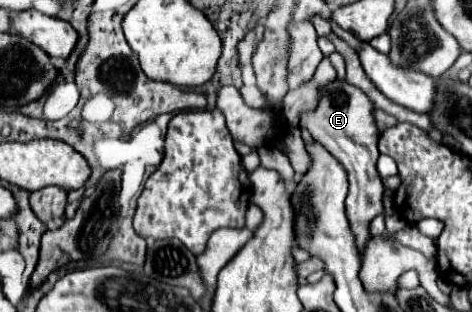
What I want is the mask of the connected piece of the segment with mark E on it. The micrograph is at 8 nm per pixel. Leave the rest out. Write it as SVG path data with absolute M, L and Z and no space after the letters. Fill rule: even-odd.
M334 79L324 87L320 87L318 105L300 115L300 125L306 127L314 139L326 143L328 149L346 167L350 181L350 191L346 197L346 217L350 221L350 229L360 253L366 247L366 241L370 239L370 221L384 209L382 199L386 191L382 179L376 173L376 161L380 153L378 153L378 129L372 117L372 109L374 105L358 87Z

